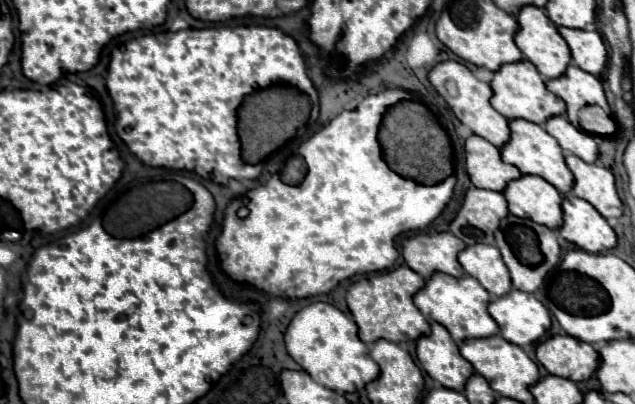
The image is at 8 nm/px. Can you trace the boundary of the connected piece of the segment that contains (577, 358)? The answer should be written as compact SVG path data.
M552 336L544 340L536 348L536 358L550 374L574 382L588 380L600 366L594 346L574 336Z

